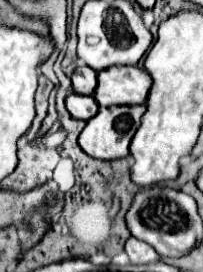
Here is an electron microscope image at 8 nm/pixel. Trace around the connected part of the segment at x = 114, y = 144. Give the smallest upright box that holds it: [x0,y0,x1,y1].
[78,105,144,161]

